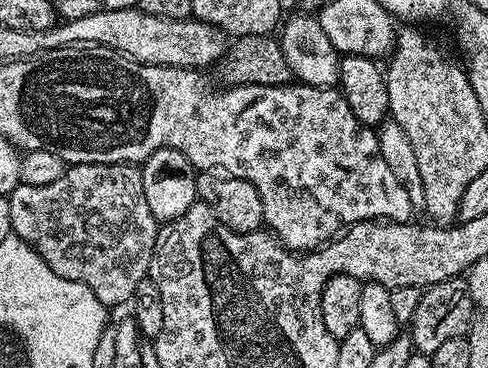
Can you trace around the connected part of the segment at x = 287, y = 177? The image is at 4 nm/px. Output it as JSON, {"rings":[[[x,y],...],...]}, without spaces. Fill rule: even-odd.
{"rings":[[[142,63],[138,66],[138,72],[139,76],[142,77],[144,90],[150,96],[150,102],[156,106],[156,111],[168,113],[168,121],[166,123],[170,123],[170,125],[166,125],[166,129],[168,129],[166,147],[173,147],[182,153],[186,153],[190,165],[194,165],[197,172],[212,173],[219,169],[233,179],[245,179],[254,184],[262,197],[267,226],[275,232],[285,247],[288,248],[292,243],[313,243],[316,247],[316,239],[320,239],[324,244],[327,244],[337,234],[337,231],[332,228],[332,215],[344,215],[345,225],[354,224],[358,214],[365,215],[368,219],[376,219],[372,211],[376,211],[379,216],[383,211],[388,211],[388,221],[394,223],[407,224],[411,220],[409,218],[414,214],[412,202],[406,193],[406,189],[398,181],[398,177],[394,177],[390,165],[386,165],[386,161],[378,149],[376,131],[371,127],[365,127],[364,124],[358,121],[358,117],[354,117],[350,105],[345,101],[339,90],[331,87],[310,87],[301,85],[296,81],[284,83],[276,87],[267,87],[262,84],[246,84],[241,87],[229,87],[221,90],[221,95],[216,99],[217,88],[207,78],[204,80],[200,76],[203,74],[199,70],[191,67],[163,67],[162,65]],[[364,199],[368,199],[368,203],[372,203],[372,207],[368,207],[368,211],[364,211]]]}

